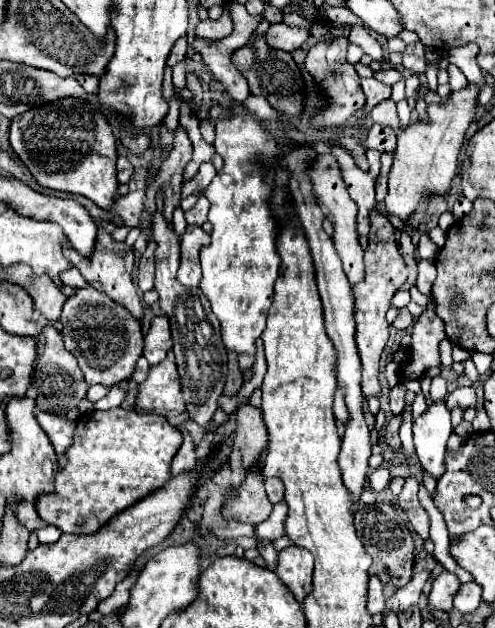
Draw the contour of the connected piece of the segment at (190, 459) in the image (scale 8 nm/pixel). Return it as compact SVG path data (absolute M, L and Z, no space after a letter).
M183 432L185 442L179 448L179 452L175 454L173 462L171 462L171 474L173 476L181 476L183 472L191 472L197 468L197 454L195 454L195 444L191 440L191 436L187 432Z

